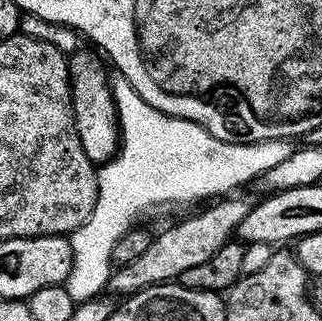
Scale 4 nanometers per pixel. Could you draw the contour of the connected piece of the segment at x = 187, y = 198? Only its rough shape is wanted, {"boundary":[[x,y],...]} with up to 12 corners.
{"boundary":[[118,74],[119,146],[68,236],[74,304],[109,286],[112,247],[164,203],[233,193],[295,150],[228,143]]}

